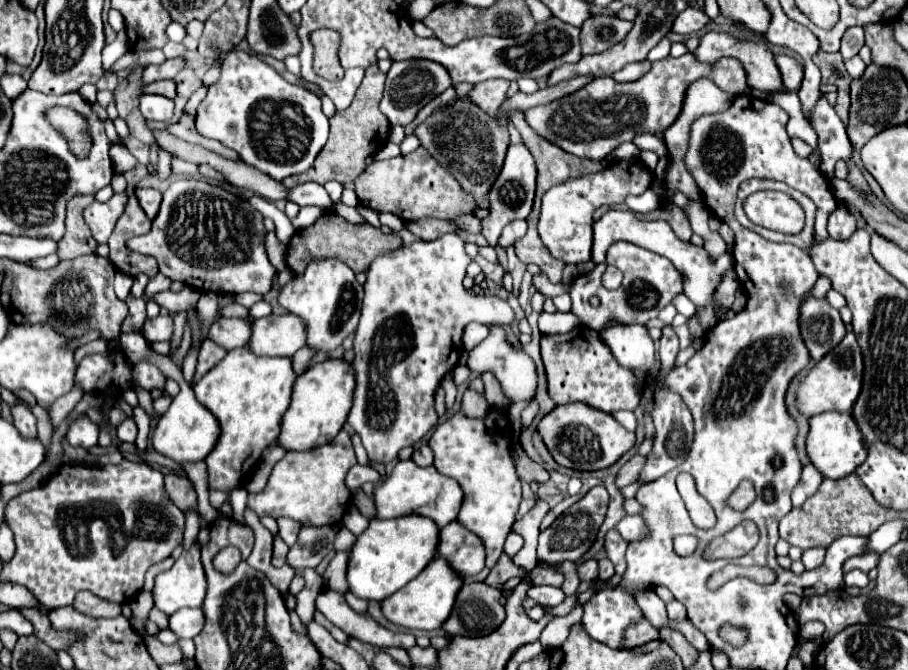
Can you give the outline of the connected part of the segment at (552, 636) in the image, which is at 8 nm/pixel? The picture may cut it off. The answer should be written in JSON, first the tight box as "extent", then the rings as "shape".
{"extent":[540,606,583,650],"shape":[[[577,606],[565,616],[554,618],[542,631],[540,642],[544,650],[562,646],[568,638],[569,626],[581,620],[583,607]]]}

